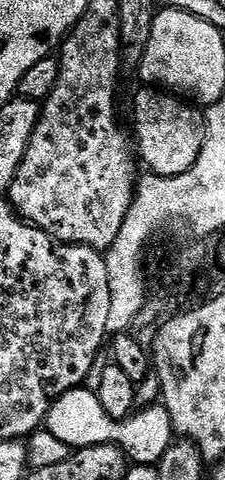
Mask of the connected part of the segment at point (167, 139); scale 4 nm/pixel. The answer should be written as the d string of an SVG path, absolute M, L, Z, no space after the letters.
M151 85L140 88L135 95L133 143L142 166L144 163L146 170L159 179L177 177L193 169L197 157L201 157L201 145L205 145L207 120L204 112L188 100L166 90Z

